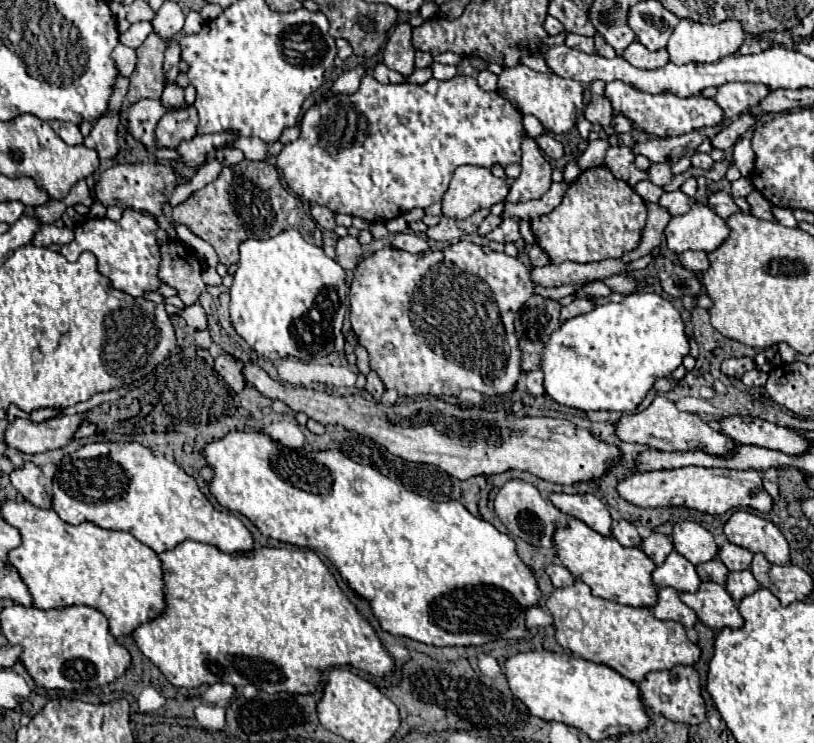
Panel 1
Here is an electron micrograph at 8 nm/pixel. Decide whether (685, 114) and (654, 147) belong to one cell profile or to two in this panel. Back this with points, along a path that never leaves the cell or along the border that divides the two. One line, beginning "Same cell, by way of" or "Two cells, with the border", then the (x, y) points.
Two cells, with the border (651, 136), (661, 138), (680, 136), (681, 134), (688, 134), (693, 130), (717, 126), (717, 124), (721, 124), (726, 119)

